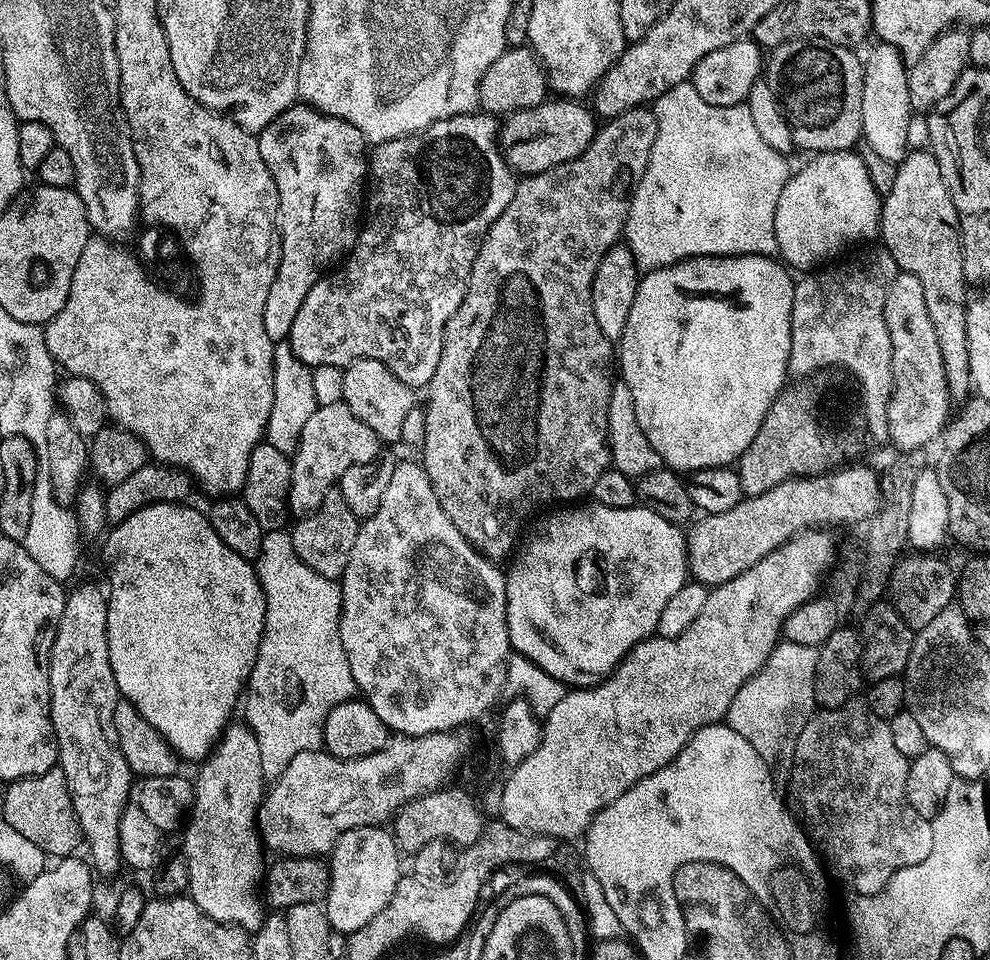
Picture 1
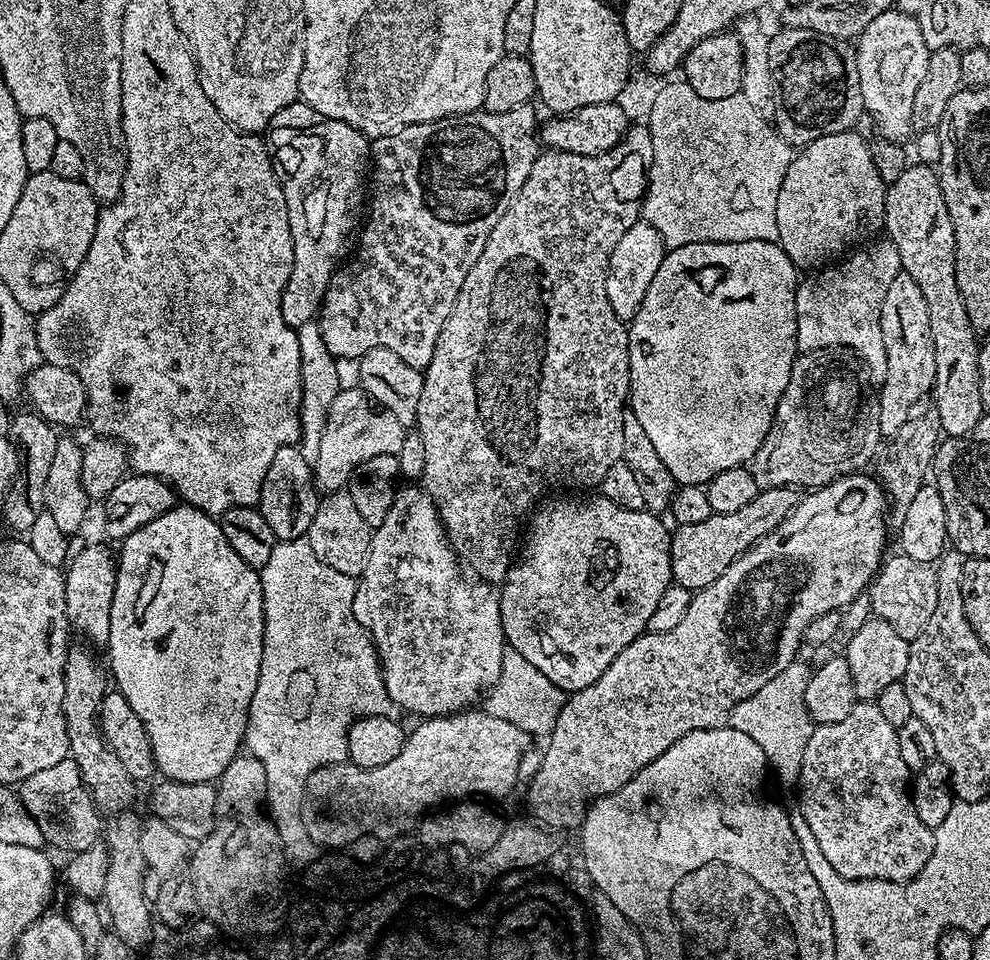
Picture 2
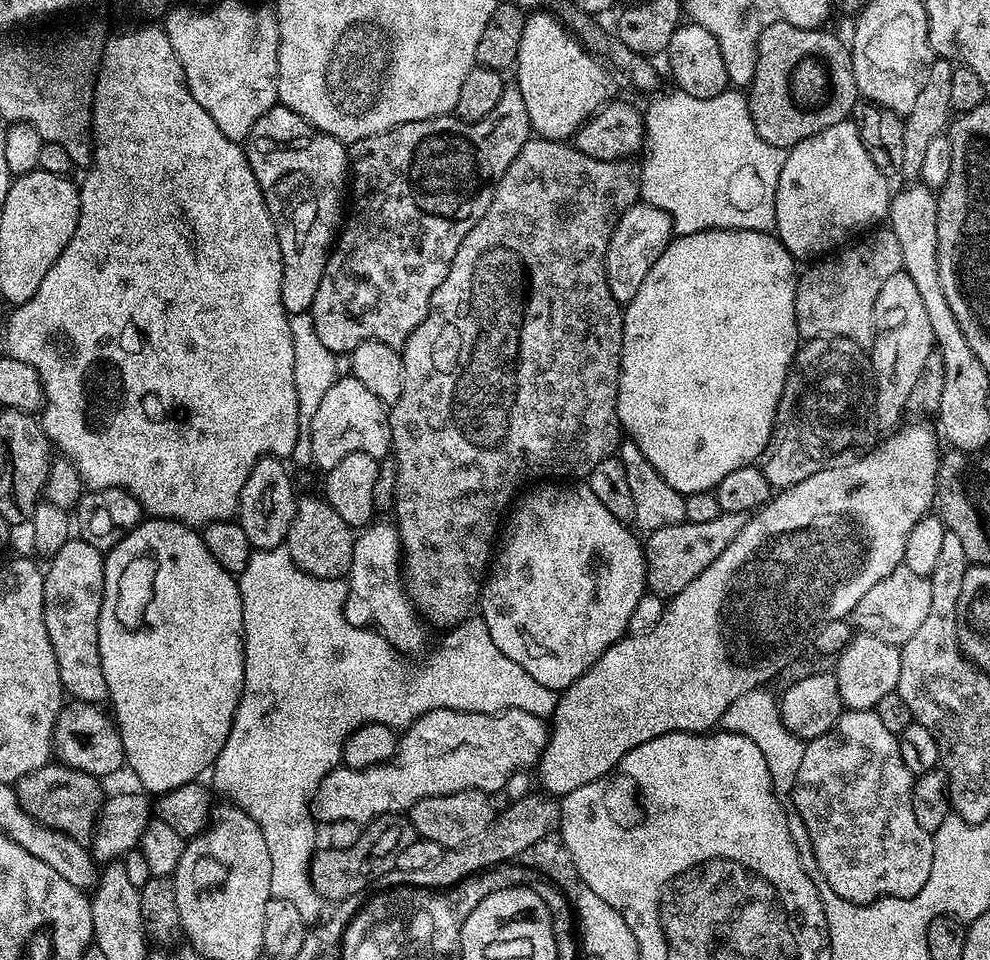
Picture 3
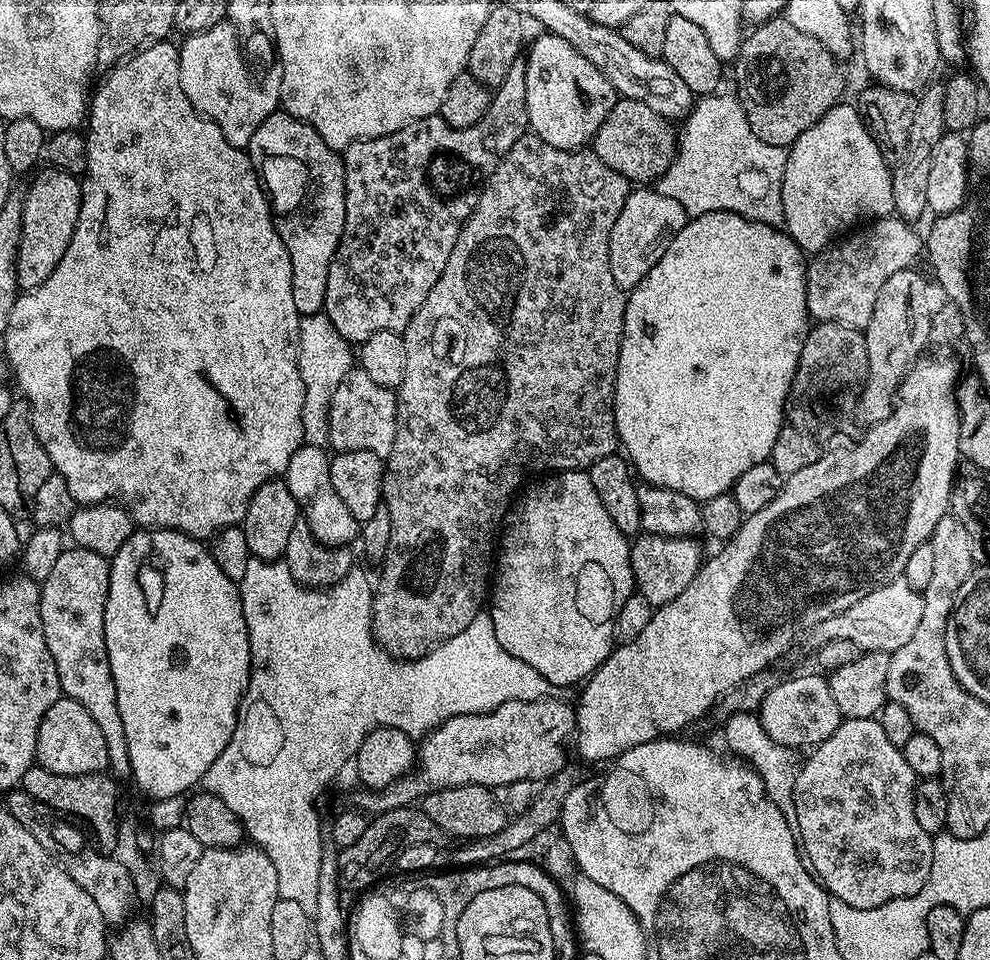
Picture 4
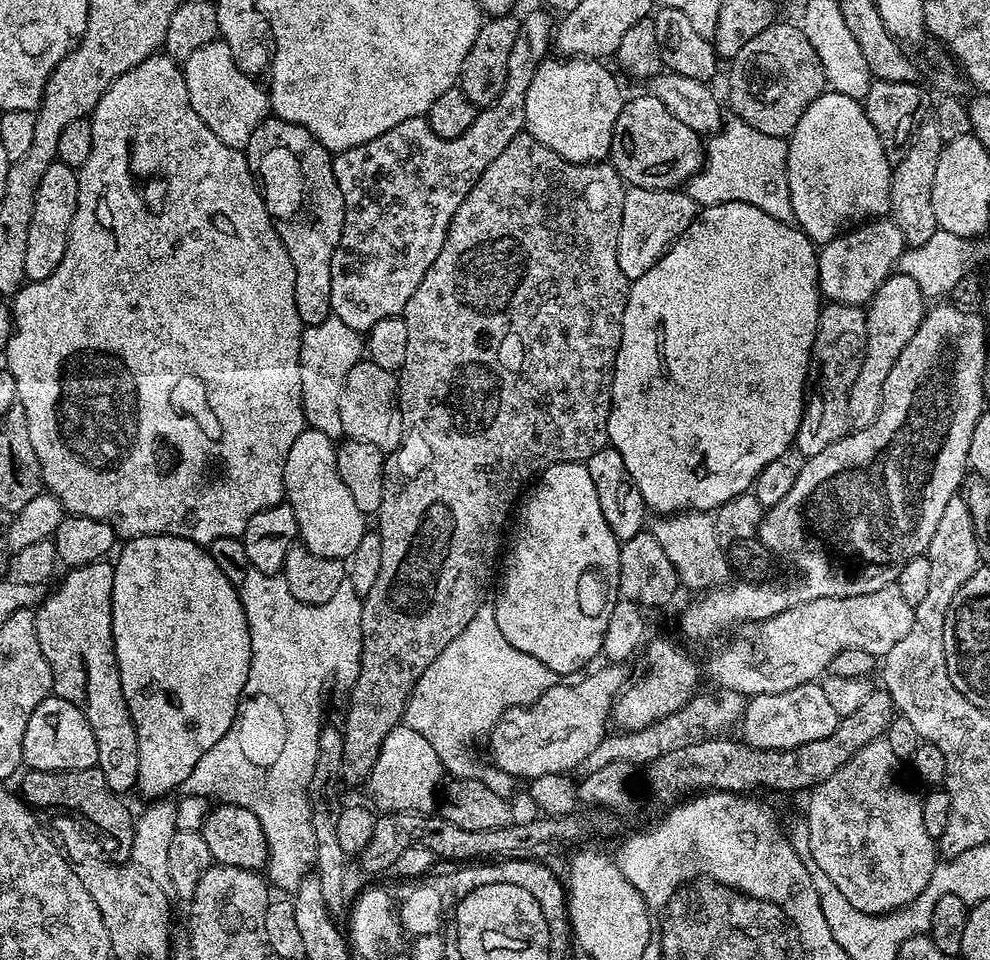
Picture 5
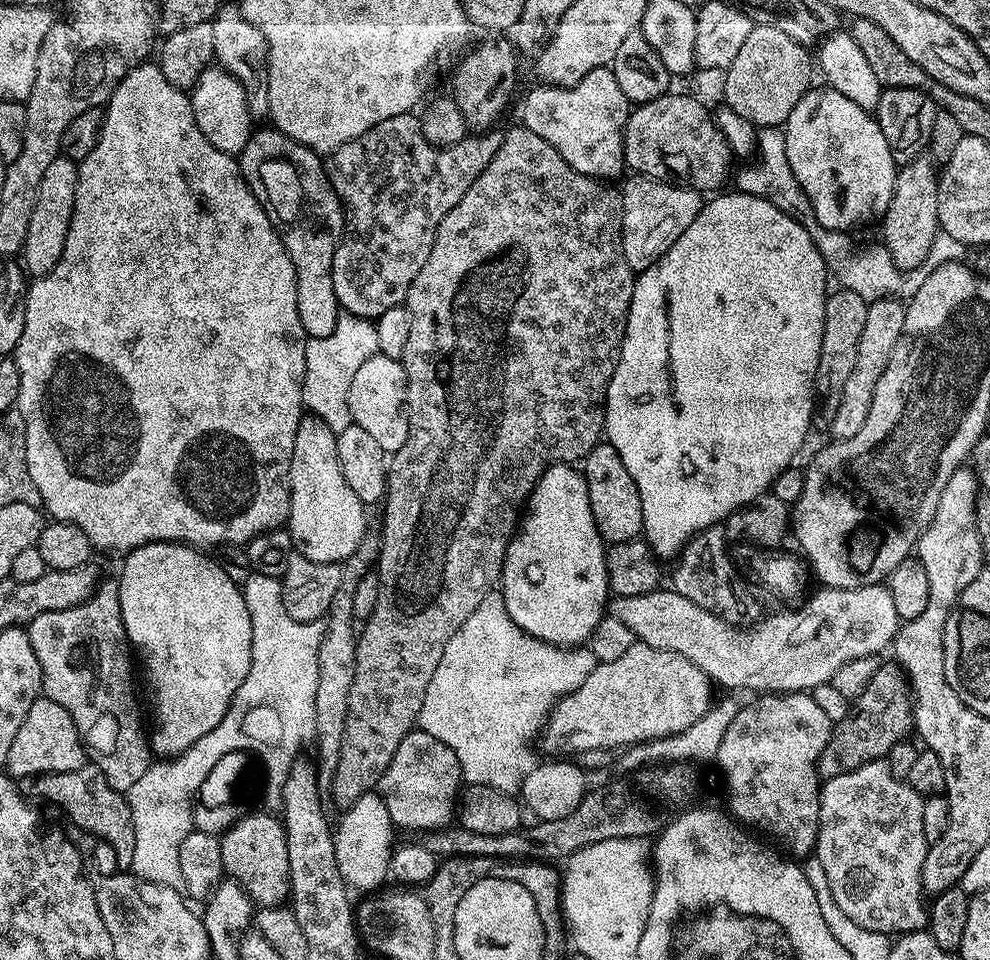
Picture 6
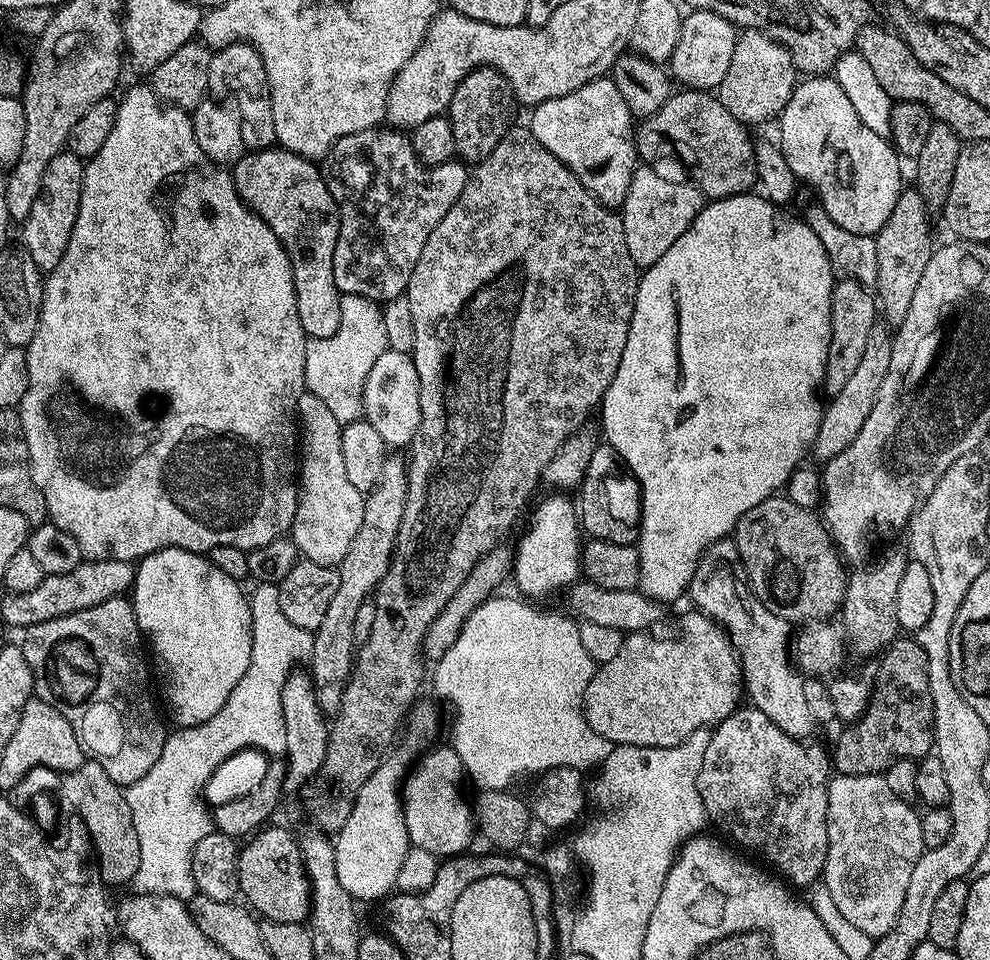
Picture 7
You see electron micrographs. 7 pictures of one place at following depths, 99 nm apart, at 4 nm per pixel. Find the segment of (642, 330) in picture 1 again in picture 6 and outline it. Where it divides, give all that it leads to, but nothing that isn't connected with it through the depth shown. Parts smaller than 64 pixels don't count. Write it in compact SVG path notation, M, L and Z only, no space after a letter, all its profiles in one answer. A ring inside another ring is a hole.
M739 190L731 191L713 195L709 199L713 200L701 207L698 218L686 226L682 238L678 238L678 242L674 242L674 246L670 246L658 262L636 276L620 357L616 360L614 378L604 403L604 436L607 443L618 450L626 462L626 470L630 470L630 478L634 478L634 486L638 486L644 519L642 536L652 547L654 555L661 558L675 557L699 532L723 525L733 512L747 508L752 501L765 495L778 474L795 461L792 459L799 454L808 431L814 428L814 385L822 354L826 302L830 295L829 265L824 263L811 234L793 216L787 216L778 210L778 206L762 198Z

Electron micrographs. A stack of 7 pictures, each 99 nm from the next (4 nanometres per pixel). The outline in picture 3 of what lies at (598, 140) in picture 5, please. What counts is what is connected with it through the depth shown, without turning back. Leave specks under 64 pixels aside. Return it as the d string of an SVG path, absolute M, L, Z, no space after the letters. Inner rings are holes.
M548 10L533 11L525 19L522 42L518 46L518 58L514 65L514 73L516 72L514 84L522 94L522 102L526 102L526 114L532 123L532 132L542 140L564 142L575 137L577 130L599 108L609 103L613 93L611 94L612 80L608 77L609 69L576 39L563 23L561 24L548 13Z

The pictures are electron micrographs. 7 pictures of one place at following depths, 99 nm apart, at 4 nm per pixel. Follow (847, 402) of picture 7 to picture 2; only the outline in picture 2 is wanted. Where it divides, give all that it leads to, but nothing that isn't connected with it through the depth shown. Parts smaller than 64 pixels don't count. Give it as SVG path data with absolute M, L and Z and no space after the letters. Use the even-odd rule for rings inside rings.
M903 270L890 282L886 298L882 302L882 342L886 342L886 374L883 384L878 388L878 411L880 413L880 431L885 437L891 437L914 412L916 403L927 397L934 382L934 338L930 338L930 314L926 314L926 298L918 290L918 282L910 278Z

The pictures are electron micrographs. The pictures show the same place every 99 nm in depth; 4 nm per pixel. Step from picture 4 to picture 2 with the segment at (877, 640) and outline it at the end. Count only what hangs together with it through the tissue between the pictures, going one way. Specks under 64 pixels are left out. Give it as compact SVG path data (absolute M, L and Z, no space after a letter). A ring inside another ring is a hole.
M902 554L895 555L889 555L881 563L866 593L872 603L871 615L888 622L898 634L902 634L902 638L911 641L922 634L926 622L930 622L930 614L934 614L934 605L938 603L938 578L933 565L914 562L914 558Z

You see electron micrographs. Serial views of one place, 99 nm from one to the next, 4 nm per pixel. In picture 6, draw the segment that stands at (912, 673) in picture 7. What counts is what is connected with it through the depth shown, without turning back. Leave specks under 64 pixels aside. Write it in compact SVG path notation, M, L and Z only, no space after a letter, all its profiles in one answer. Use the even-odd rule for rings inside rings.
M881 663L878 674L870 678L866 690L862 690L862 694L851 701L846 718L835 721L832 741L828 743L826 750L822 750L816 763L821 781L868 764L872 760L885 759L894 745L905 743L909 739L913 728L912 689L908 686L908 677L899 664Z

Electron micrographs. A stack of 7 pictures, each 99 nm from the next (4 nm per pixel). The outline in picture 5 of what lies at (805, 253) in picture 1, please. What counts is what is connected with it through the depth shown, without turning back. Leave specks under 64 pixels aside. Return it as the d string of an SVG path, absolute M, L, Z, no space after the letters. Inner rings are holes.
M825 90L821 96L814 98L814 102L810 102L810 106L806 106L806 114L798 118L798 126L794 126L787 142L792 218L812 239L813 244L823 246L841 232L889 215L892 206L890 186L893 165L888 163L882 142L878 138L878 130L870 126L870 118L866 118L861 101L846 98L846 94Z

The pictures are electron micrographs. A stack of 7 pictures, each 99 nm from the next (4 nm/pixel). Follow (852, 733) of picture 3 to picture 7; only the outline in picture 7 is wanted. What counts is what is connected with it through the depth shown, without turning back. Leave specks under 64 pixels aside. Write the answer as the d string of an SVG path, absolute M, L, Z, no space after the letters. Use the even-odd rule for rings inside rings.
M862 774L861 776L841 776L833 775L828 782L828 809L826 810L826 838L828 839L828 849L826 850L826 862L824 863L824 875L822 882L830 890L830 898L834 898L834 906L849 920L853 926L858 926L858 930L870 934L874 938L879 938L890 934L894 930L894 922L898 922L898 913L902 910L902 902L906 899L906 889L910 883L910 874L914 871L914 865L918 858L926 850L922 842L922 826L918 812L912 809L913 805L907 800L898 798L894 790L884 780L883 775L871 776Z

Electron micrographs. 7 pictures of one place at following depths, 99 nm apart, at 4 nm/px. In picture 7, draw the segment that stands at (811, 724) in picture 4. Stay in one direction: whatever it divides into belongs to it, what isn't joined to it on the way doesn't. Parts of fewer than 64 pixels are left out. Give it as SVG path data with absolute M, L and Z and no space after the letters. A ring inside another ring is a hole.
M741 706L731 712L721 724L711 729L711 734L706 758L702 758L702 770L696 779L705 817L711 823L713 820L733 845L739 846L745 853L757 852L761 856L759 859L779 873L789 885L797 889L815 885L824 875L828 849L826 810L830 756L826 748L812 744L816 742L795 740L770 722L762 710L751 706Z

